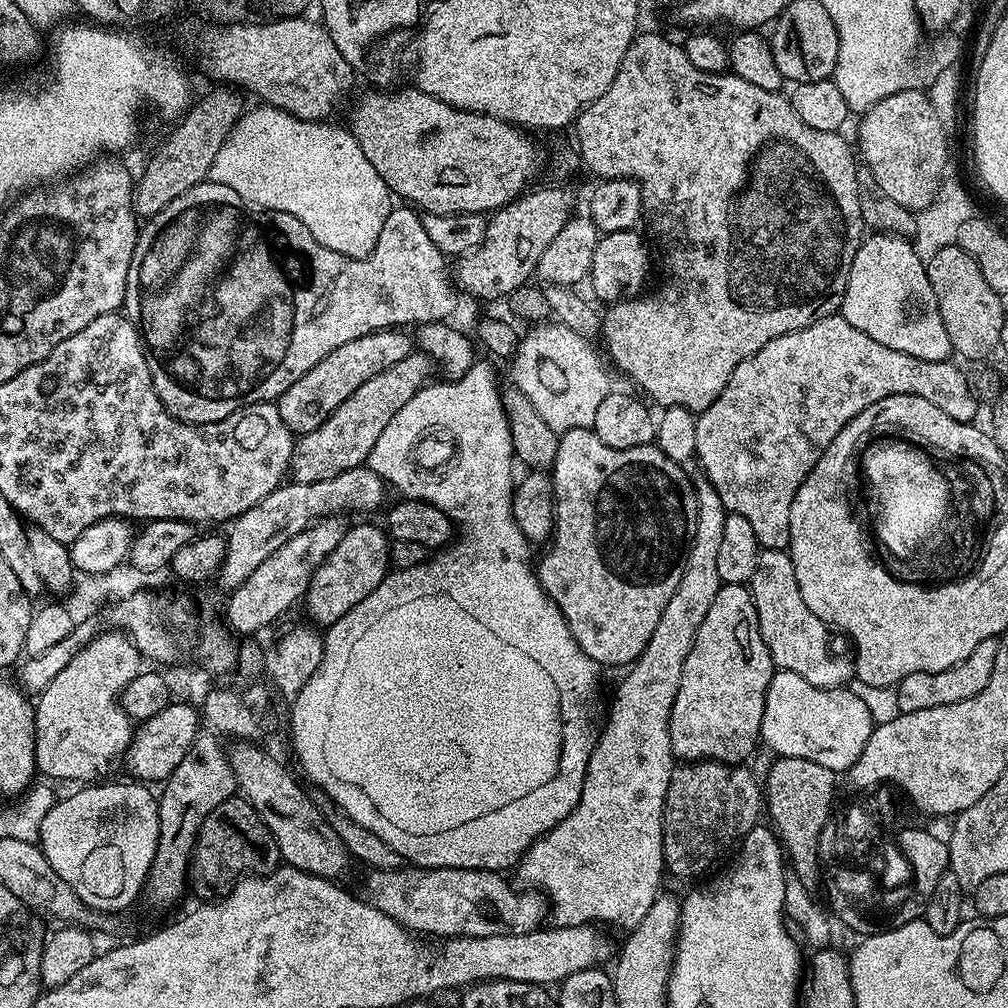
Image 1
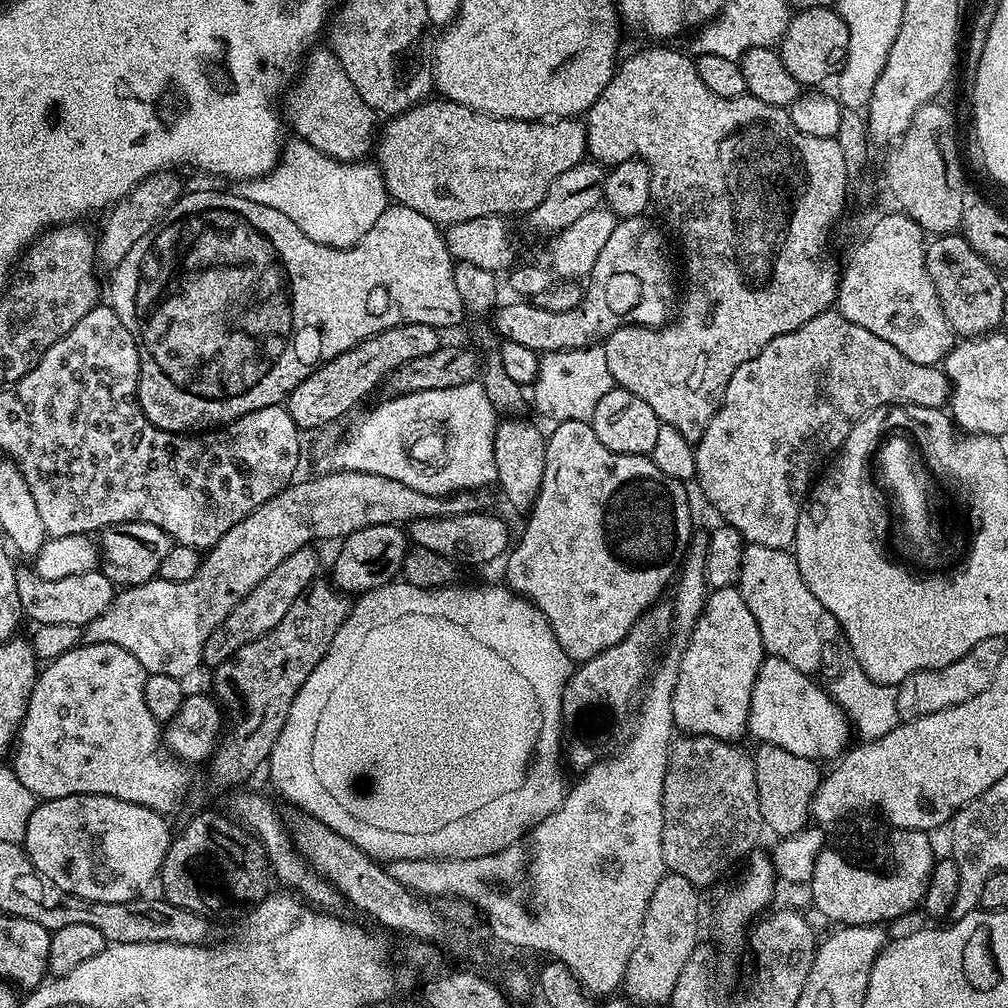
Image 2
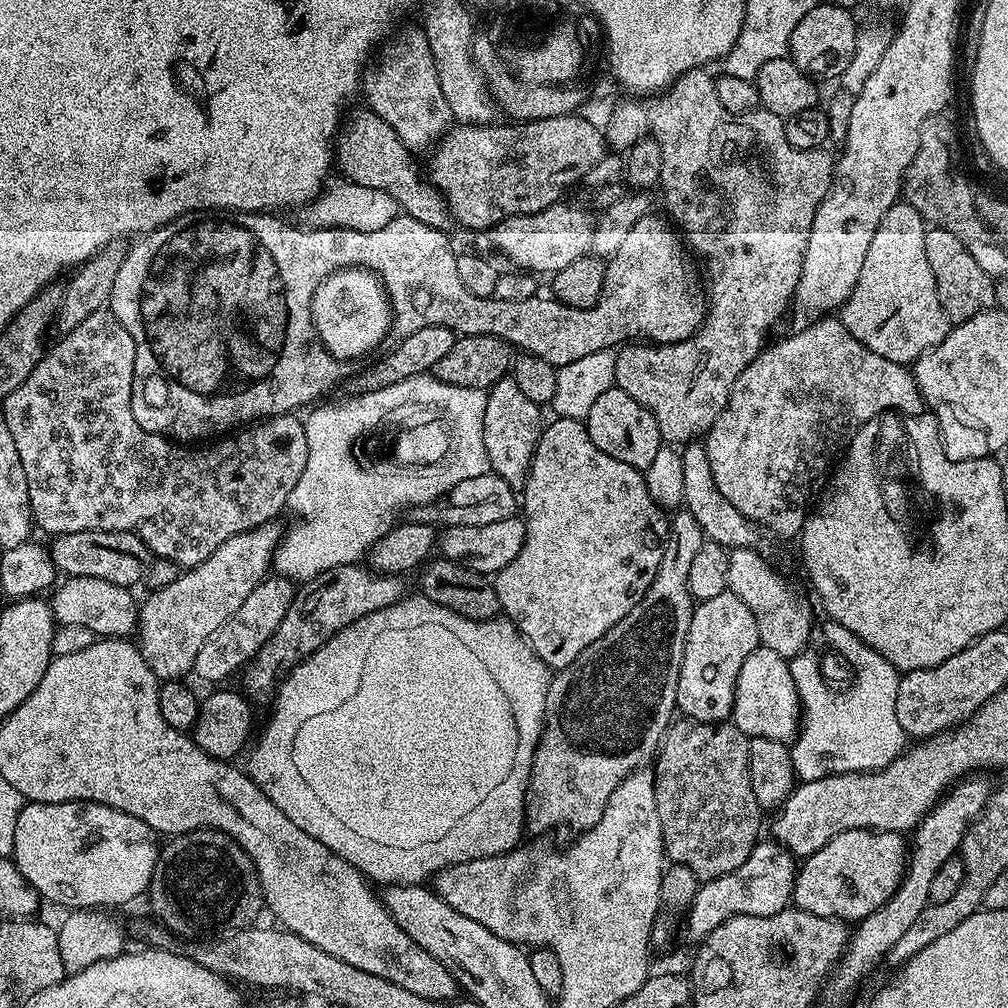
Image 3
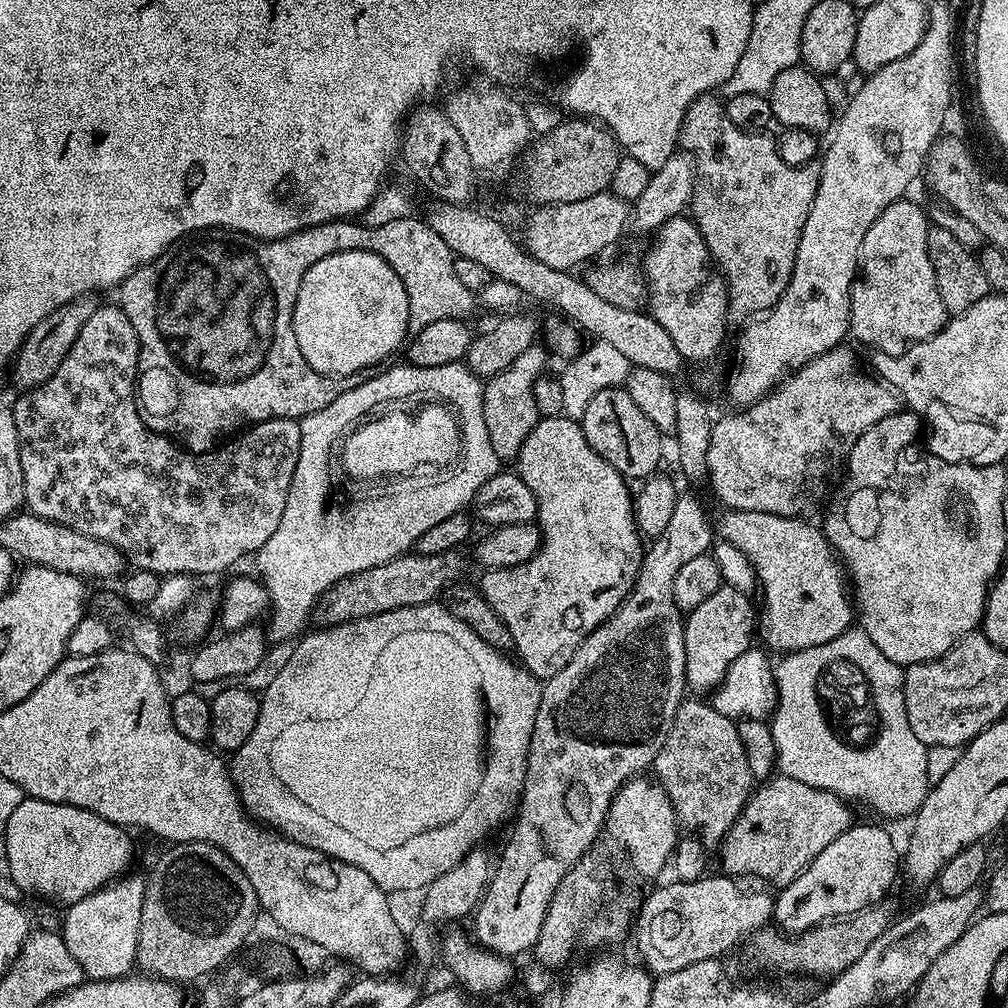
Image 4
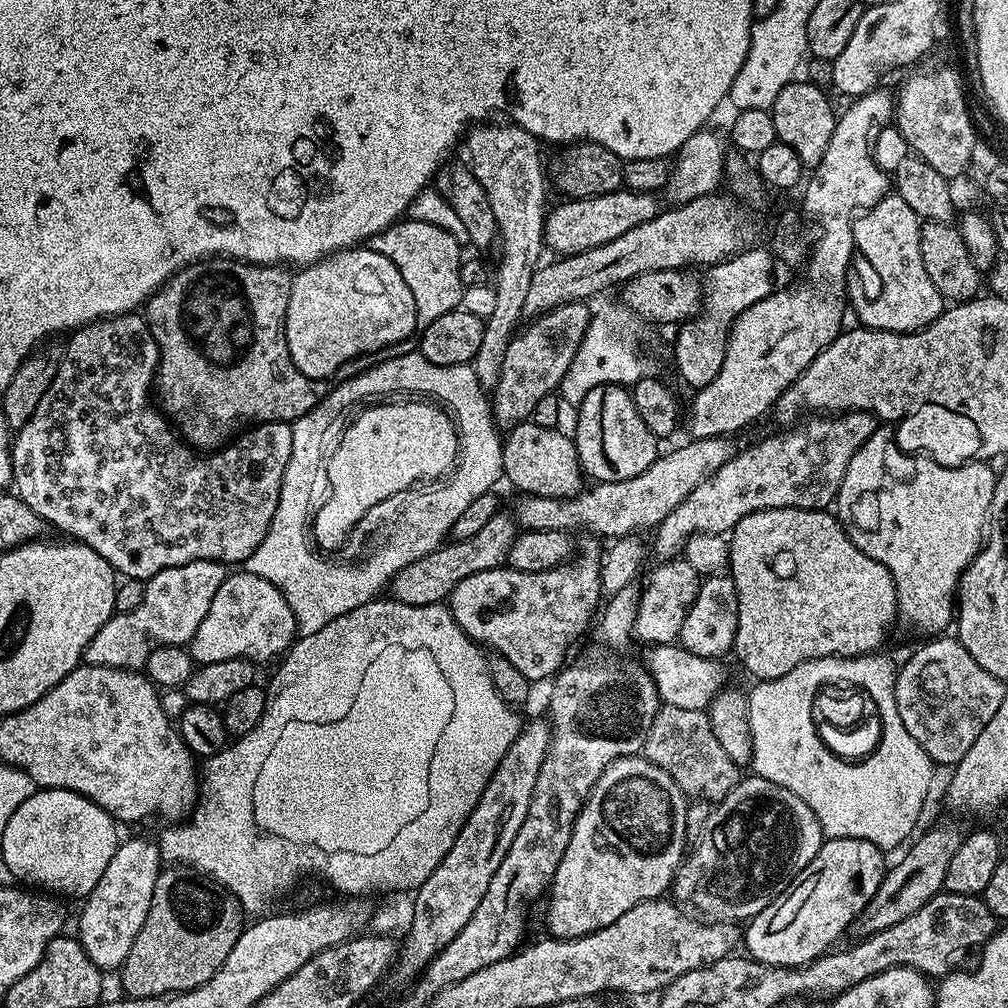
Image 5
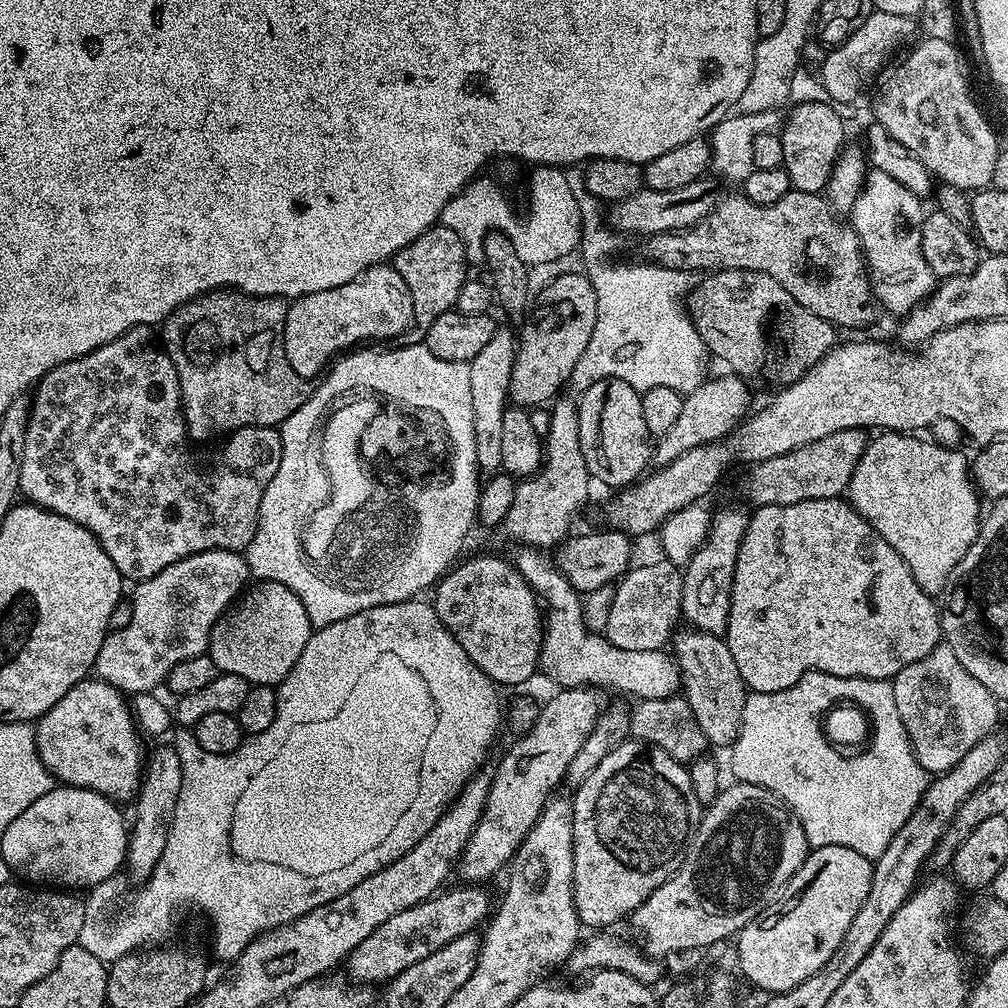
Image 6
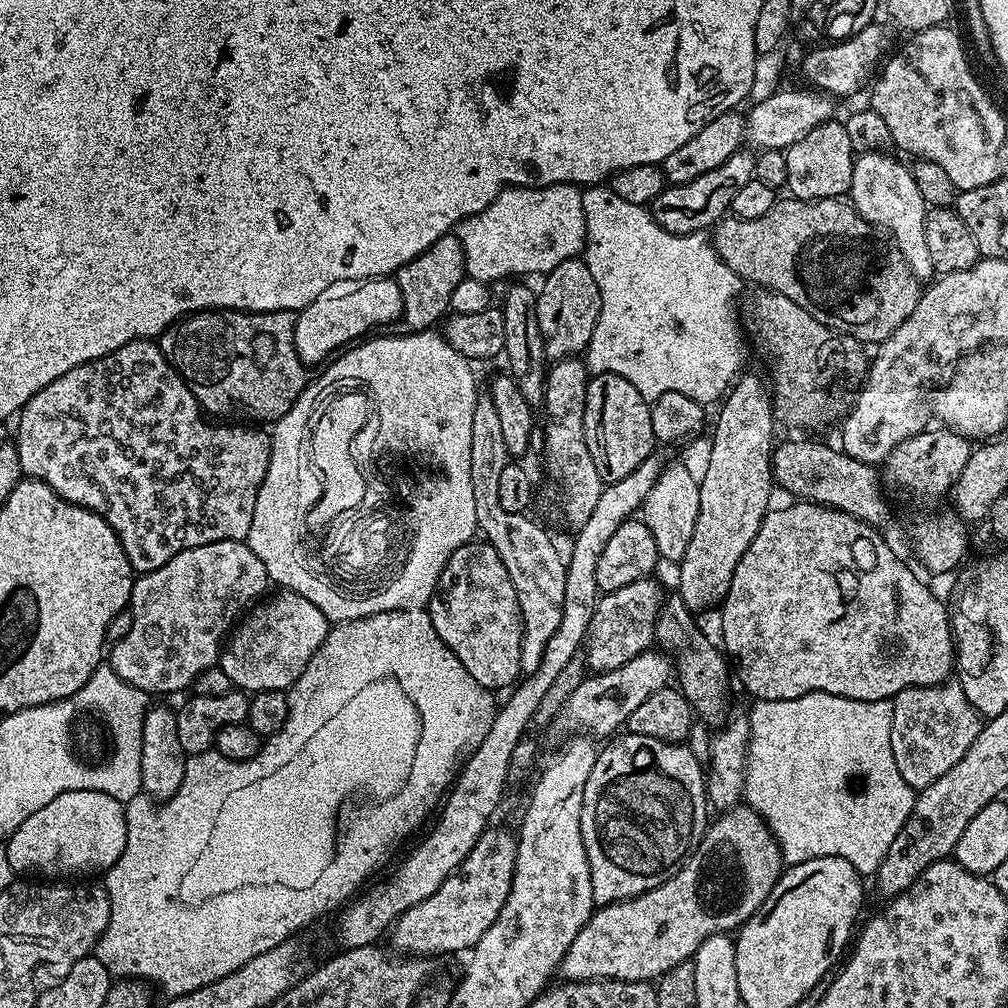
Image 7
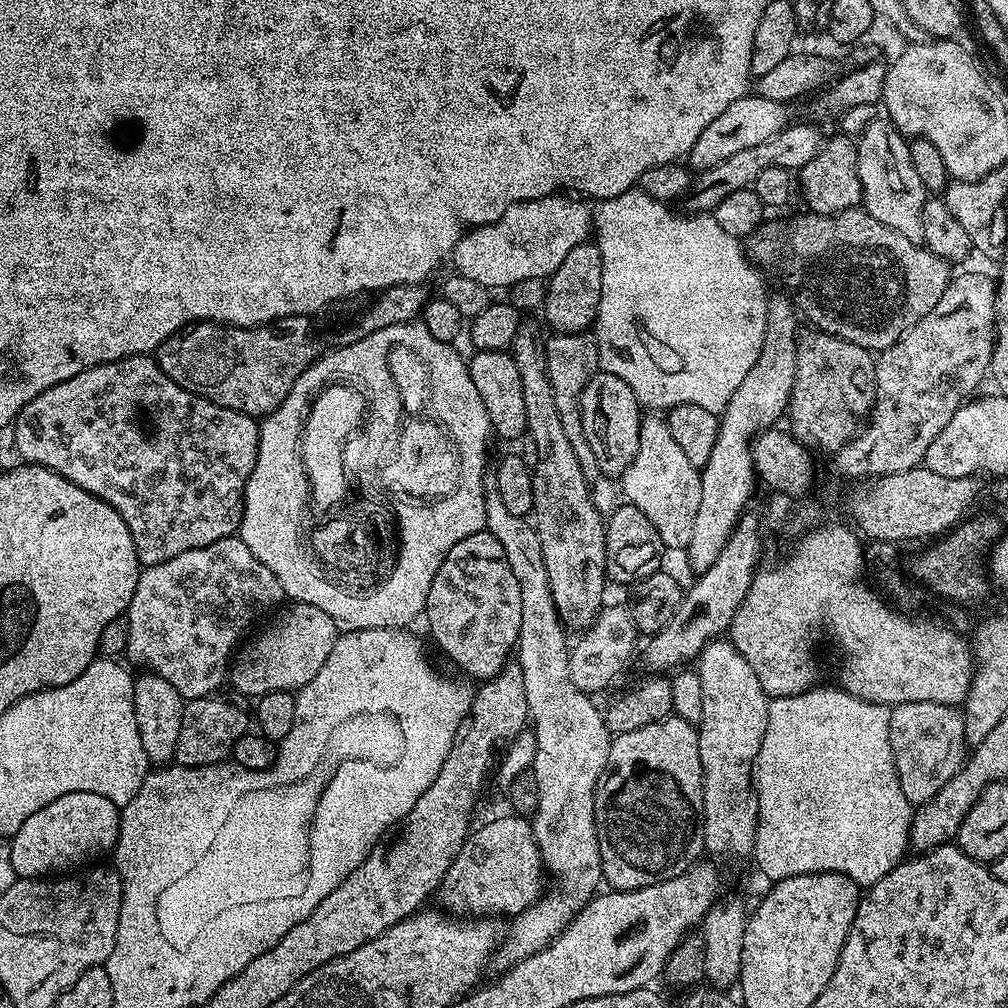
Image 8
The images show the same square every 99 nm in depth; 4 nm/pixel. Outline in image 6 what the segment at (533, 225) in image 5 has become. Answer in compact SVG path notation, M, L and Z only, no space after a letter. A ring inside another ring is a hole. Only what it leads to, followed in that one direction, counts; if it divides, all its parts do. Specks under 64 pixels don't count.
M504 326L497 327L494 338L479 354L469 360L470 406L474 406L474 450L478 453L481 473L496 474L501 471L502 462L502 414L510 407L510 378L514 374L517 337Z

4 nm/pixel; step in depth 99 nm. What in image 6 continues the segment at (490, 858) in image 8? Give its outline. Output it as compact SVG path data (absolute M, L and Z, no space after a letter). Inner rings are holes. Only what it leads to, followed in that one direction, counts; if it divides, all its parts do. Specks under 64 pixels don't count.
M449 887L431 900L423 900L410 910L402 910L402 914L394 914L394 918L386 918L370 938L362 938L362 942L354 946L346 961L347 975L365 986L383 985L402 974L406 966L414 966L414 962L434 954L434 950L442 950L446 942L454 942L454 938L476 932L479 924L481 927L490 916L488 892L484 889L487 887L460 887L464 888Z

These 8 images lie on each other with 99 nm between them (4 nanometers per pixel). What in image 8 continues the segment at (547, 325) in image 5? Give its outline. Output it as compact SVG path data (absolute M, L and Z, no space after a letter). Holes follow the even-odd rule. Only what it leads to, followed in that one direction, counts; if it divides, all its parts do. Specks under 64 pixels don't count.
M595 242L578 244L563 259L547 281L547 292L542 307L542 315L548 319L553 333L558 332L582 332L593 327L596 312L599 310L599 299L602 298L602 256L599 254L599 246Z

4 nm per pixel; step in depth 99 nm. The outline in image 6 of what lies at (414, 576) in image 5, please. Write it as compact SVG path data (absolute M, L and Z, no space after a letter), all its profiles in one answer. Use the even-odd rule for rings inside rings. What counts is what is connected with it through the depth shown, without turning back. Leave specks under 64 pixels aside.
M575 399L559 400L550 408L550 428L542 440L544 459L541 466L533 476L517 483L514 502L502 525L502 531L510 539L517 540L517 545L537 550L555 549L573 531L572 519L588 500L590 477L578 434L578 404Z

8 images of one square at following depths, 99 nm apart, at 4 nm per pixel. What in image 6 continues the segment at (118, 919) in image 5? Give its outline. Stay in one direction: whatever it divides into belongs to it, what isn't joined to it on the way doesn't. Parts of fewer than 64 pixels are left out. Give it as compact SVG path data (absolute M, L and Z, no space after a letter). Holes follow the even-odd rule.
M175 747L156 748L147 753L146 767L142 773L140 787L134 797L136 821L131 821L128 833L127 871L132 871L139 878L152 875L154 866L160 860L166 846L168 827L174 818L174 806L178 806L178 794L182 786L182 762Z

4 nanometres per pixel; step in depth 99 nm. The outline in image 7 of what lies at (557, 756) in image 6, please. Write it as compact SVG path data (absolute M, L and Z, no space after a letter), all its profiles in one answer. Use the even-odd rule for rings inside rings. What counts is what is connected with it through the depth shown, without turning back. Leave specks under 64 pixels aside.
M649 650L609 672L586 675L581 685L570 694L569 700L563 703L563 715L568 715L569 722L580 734L611 737L619 733L630 714L634 714L634 710L638 710L638 706L642 706L650 694L669 687L674 676L674 664L663 655L667 656L663 651Z

